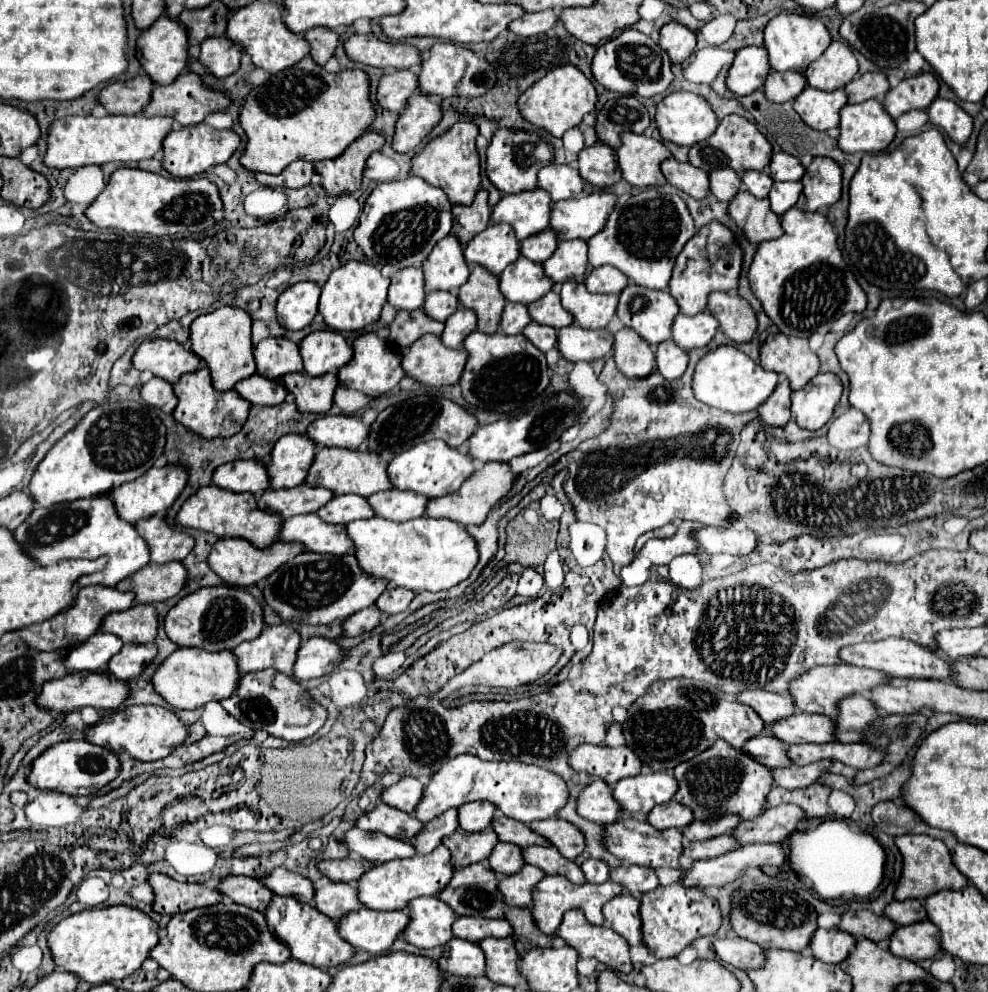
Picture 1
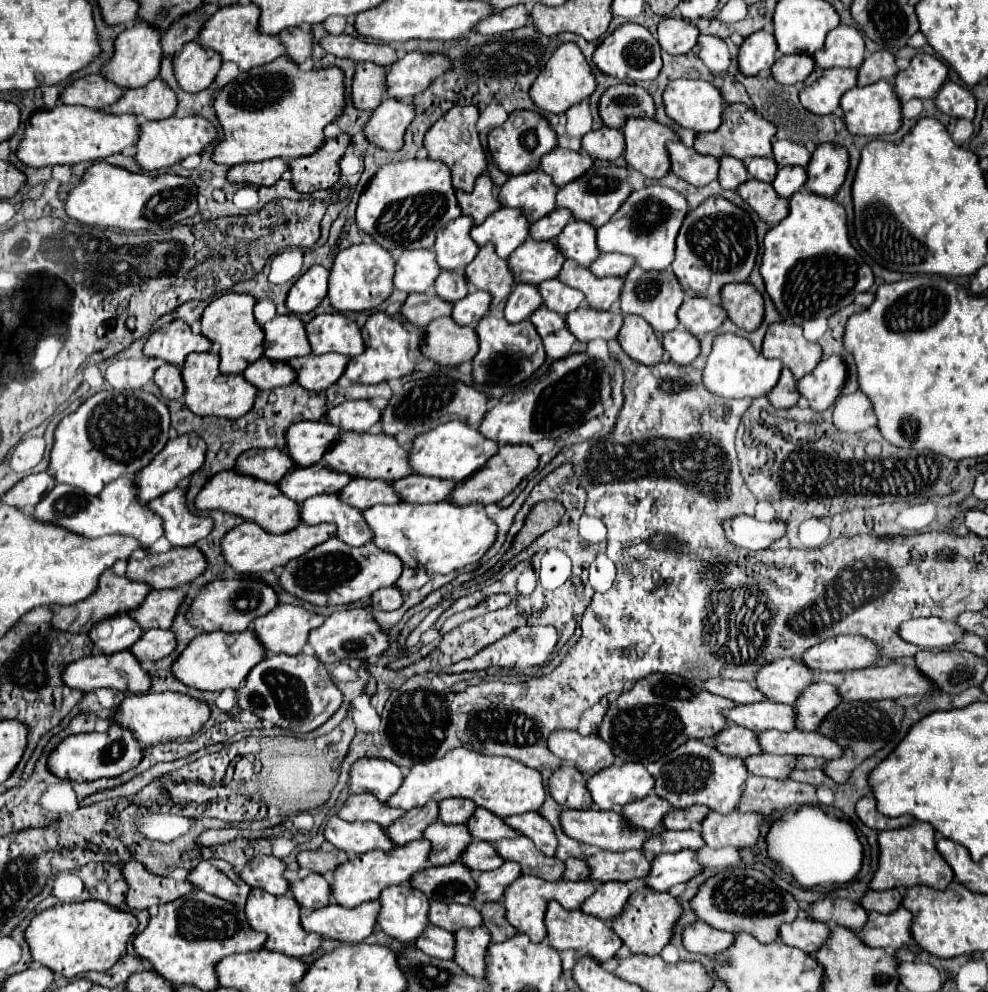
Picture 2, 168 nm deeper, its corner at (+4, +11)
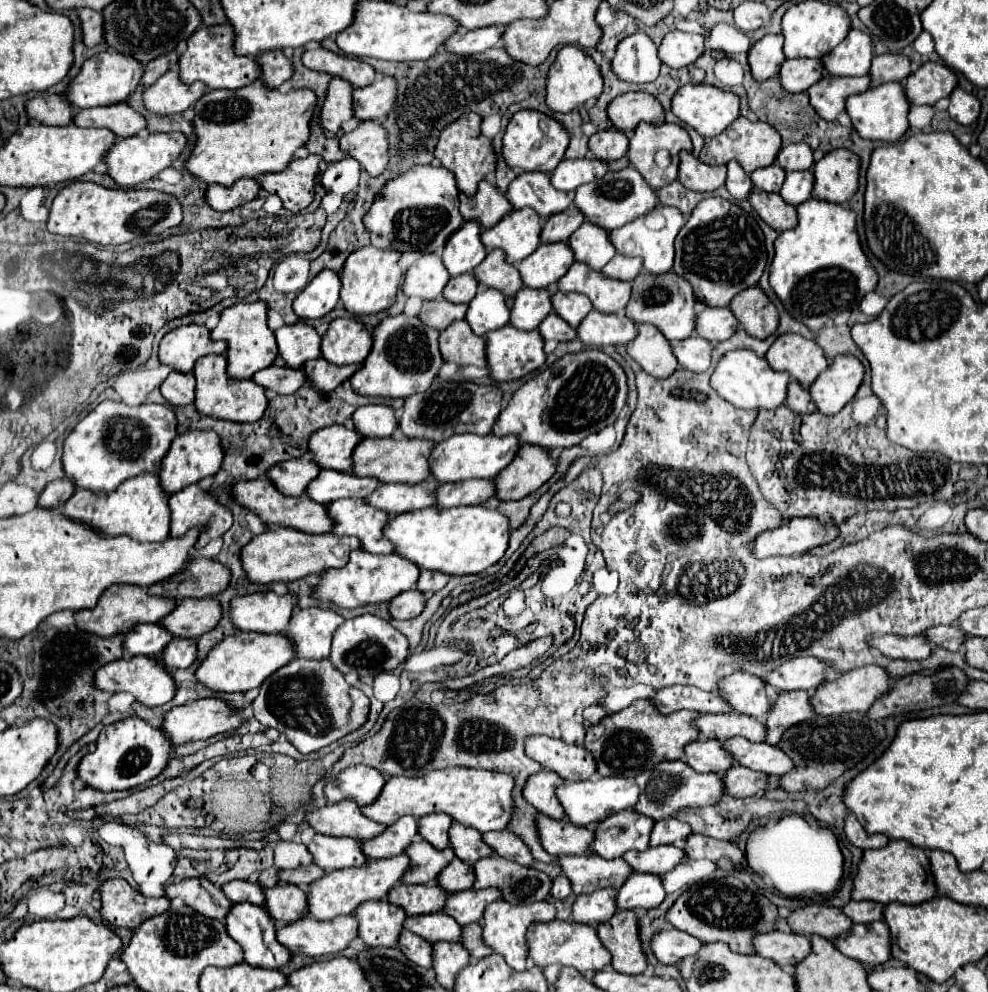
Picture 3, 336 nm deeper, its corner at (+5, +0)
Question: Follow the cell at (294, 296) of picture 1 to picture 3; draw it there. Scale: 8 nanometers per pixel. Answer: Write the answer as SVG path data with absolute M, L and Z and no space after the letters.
M331 270L319 272L305 286L305 290L295 298L293 312L303 320L321 318L329 314L339 300L339 288L341 288L341 282L335 272Z

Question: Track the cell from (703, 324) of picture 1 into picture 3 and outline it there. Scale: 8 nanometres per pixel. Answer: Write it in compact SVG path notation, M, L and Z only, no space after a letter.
M705 308L695 318L695 332L711 344L727 340L733 336L737 320L729 308Z

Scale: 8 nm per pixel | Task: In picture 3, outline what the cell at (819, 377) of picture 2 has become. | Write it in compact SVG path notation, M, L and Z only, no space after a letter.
M837 356L811 384L809 394L819 412L837 414L857 392L863 380L863 364L855 356Z

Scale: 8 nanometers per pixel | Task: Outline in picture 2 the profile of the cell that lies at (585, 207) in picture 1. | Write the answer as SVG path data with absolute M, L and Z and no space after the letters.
M596 165L576 181L562 187L556 195L556 205L566 207L572 211L574 219L582 219L586 223L592 223L596 229L602 227L630 197L632 187L628 183L628 169L616 167L616 165Z

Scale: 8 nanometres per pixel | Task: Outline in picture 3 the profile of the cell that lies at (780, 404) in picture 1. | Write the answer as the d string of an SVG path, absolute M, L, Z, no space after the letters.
M791 380L787 386L787 400L785 406L791 408L797 414L809 414L815 410L815 404L811 402L811 396L805 388L801 388L801 384L797 380Z

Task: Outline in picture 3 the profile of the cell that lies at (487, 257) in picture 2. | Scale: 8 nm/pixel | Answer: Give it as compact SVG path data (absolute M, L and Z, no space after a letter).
M493 250L485 256L483 264L479 264L479 268L473 270L473 276L477 278L477 282L481 286L487 288L495 288L499 292L505 294L505 304L507 308L513 306L513 298L517 294L517 290L521 288L521 278L519 272L513 264L505 262L505 256L501 250Z

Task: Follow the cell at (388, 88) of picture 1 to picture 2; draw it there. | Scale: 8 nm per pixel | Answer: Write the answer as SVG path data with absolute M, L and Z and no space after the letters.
M372 63L356 65L352 79L352 103L360 111L372 111L384 99L384 69Z

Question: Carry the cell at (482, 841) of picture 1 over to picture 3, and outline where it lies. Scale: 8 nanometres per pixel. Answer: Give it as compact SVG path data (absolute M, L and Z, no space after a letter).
M417 840L415 844L411 844L411 848L407 848L405 854L411 858L411 866L403 876L407 884L435 882L439 872L455 858L455 852L451 852L451 848L437 850L431 848L431 844L427 844L425 840Z

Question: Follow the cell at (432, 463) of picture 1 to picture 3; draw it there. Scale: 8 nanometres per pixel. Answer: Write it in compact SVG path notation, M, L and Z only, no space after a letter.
M457 434L435 444L435 448L431 450L431 456L429 456L431 476L437 482L463 482L469 478L491 480L513 460L517 450L519 450L519 440L515 436L497 438L493 434L487 434L487 436Z

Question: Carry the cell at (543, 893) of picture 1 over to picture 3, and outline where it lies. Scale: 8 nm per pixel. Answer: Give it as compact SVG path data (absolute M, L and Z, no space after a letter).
M497 900L493 904L489 904L485 908L483 914L483 940L487 946L491 946L495 952L503 954L507 964L515 970L525 970L525 962L527 962L527 928L531 922L549 922L555 920L557 916L557 908L543 900L543 902L535 902L535 904L507 904L505 900Z

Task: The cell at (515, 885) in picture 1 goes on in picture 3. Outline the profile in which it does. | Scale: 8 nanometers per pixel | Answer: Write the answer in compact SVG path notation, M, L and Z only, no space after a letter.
M471 888L451 894L447 898L445 912L451 914L461 926L467 926L471 922L479 922L483 916L483 908L487 908L487 904L495 900L501 900L499 888L481 888L481 890Z

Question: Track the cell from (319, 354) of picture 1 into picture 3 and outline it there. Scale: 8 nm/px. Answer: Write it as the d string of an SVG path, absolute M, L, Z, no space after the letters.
M337 318L321 338L321 356L337 366L361 364L367 358L371 344L373 338L369 328L351 318Z

